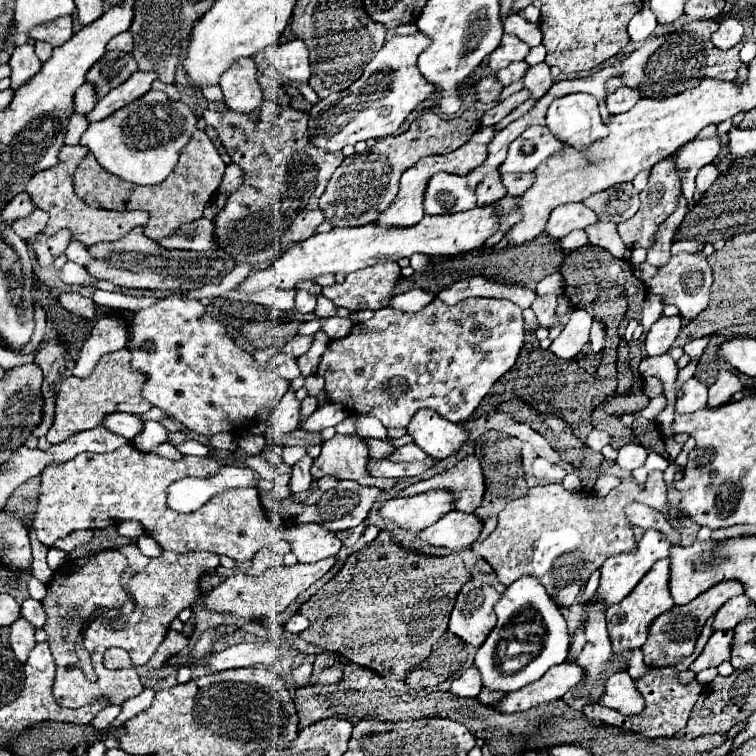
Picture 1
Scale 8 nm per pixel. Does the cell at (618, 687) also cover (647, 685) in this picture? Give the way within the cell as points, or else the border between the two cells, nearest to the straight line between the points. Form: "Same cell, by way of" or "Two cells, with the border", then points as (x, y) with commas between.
Two cells, with the border (598, 702), (600, 705), (615, 709), (620, 713), (624, 713), (624, 715), (639, 715), (644, 710), (645, 701), (635, 687), (633, 679)

